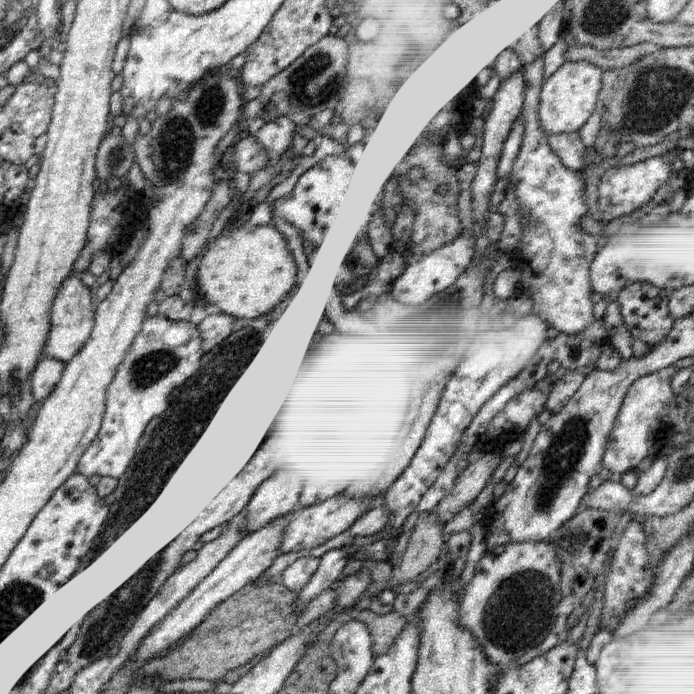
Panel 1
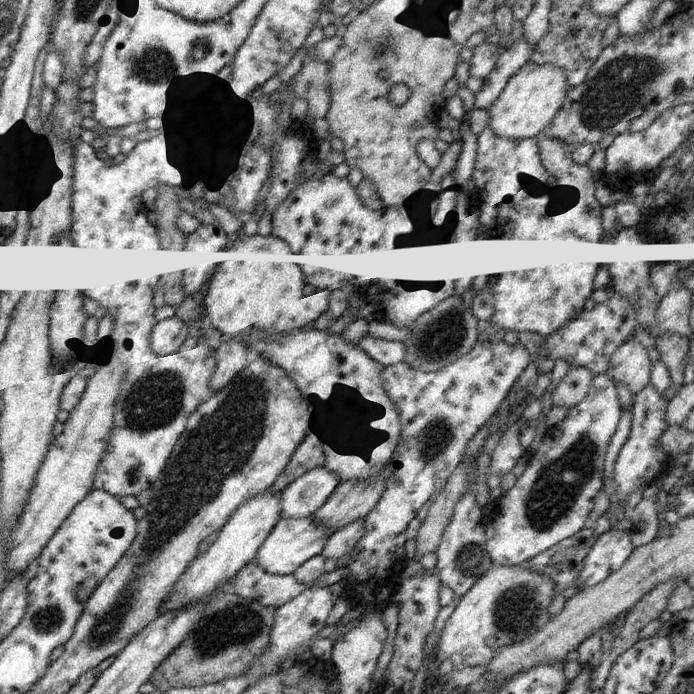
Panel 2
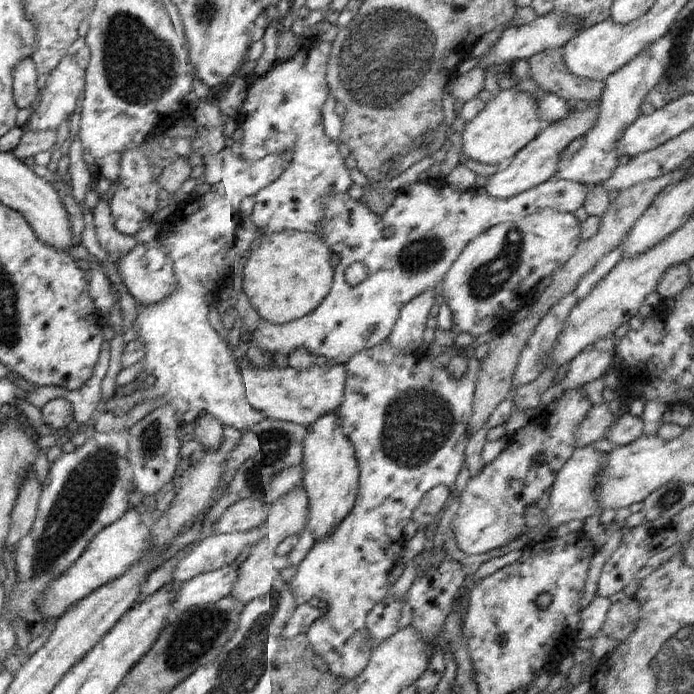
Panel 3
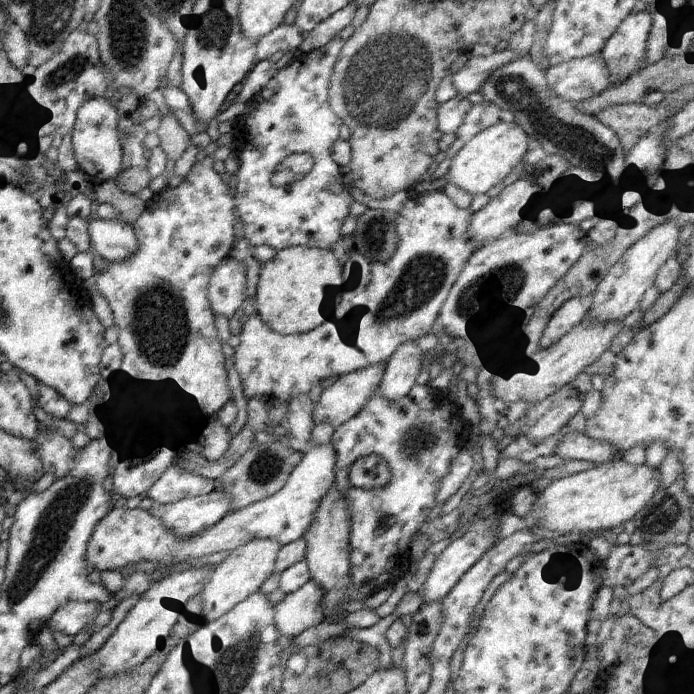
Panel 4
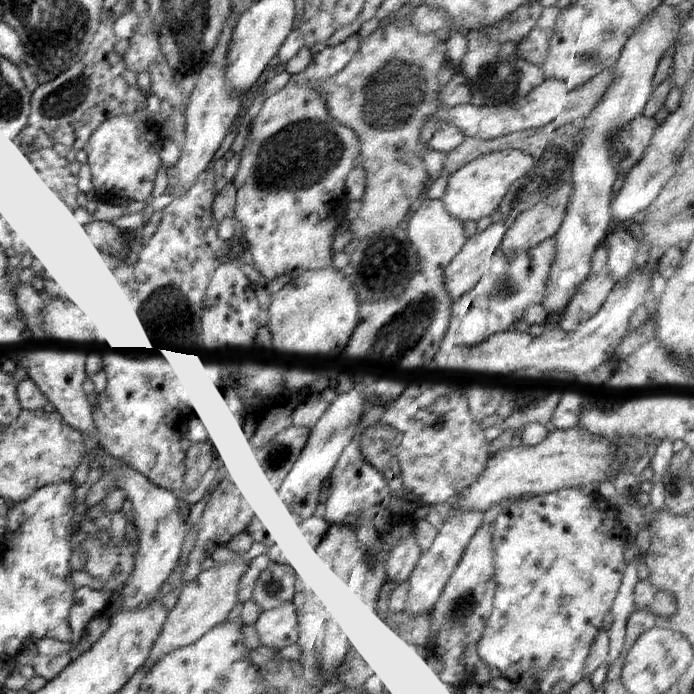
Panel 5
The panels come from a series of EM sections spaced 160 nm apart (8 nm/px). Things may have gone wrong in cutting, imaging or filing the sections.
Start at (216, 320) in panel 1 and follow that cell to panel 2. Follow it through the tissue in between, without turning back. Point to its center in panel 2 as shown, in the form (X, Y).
(232, 357)

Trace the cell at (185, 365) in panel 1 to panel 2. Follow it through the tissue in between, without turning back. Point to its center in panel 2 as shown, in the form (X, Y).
(165, 380)

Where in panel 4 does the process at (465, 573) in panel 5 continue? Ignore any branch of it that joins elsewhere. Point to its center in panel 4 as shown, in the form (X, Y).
(458, 605)

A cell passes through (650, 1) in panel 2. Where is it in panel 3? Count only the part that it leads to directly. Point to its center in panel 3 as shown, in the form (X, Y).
(621, 104)

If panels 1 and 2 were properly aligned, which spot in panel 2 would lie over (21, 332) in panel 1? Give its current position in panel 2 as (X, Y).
(22, 361)

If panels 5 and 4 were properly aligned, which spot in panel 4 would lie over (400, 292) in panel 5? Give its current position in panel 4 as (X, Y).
(391, 275)

